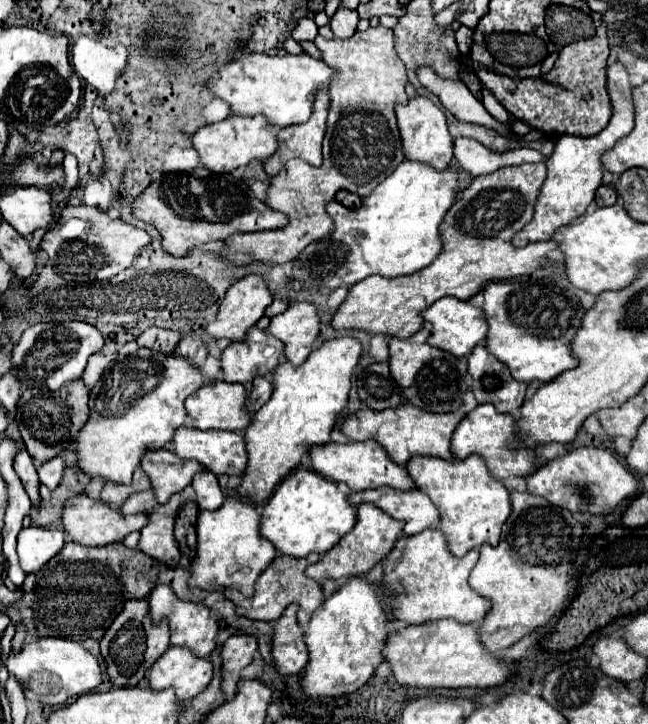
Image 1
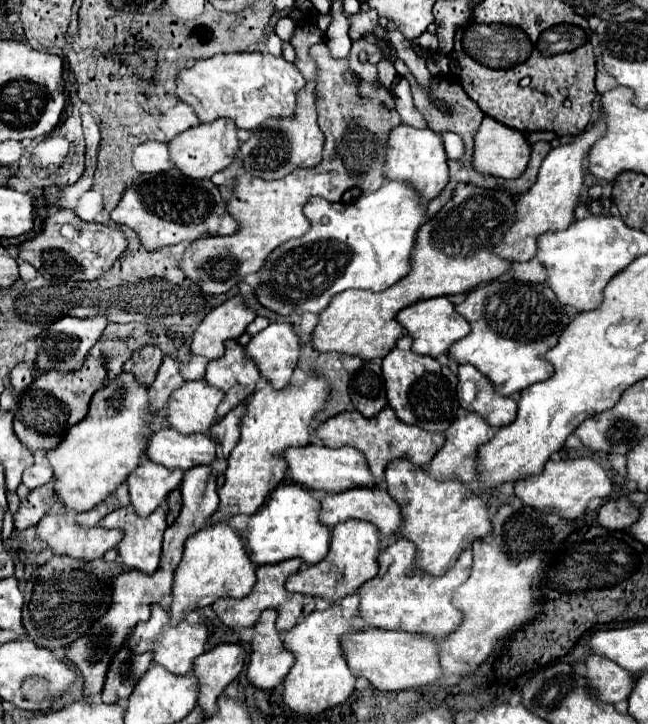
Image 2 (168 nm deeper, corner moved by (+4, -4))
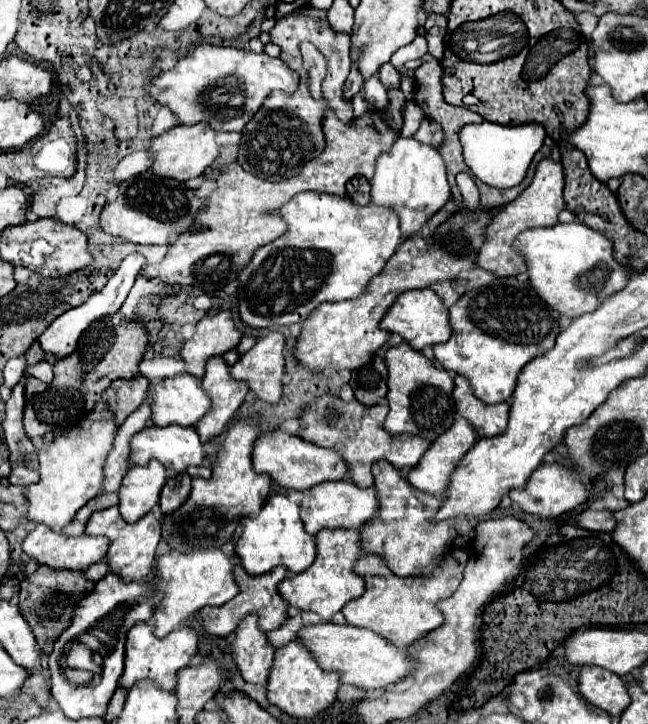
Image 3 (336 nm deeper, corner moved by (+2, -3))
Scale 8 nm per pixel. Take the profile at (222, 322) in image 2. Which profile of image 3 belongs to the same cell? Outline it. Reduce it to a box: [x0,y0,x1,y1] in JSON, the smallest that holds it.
[181,312,241,378]

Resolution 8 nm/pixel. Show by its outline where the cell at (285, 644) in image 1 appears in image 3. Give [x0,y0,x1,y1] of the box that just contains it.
[231,614,275,684]

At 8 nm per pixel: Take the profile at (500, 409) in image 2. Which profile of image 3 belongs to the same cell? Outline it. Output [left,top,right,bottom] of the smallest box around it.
[453,376,509,438]

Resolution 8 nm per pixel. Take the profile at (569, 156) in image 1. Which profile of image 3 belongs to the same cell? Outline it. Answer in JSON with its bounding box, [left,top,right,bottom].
[477,158,563,278]

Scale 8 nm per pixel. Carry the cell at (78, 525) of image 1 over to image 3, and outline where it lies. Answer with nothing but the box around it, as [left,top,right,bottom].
[23,524,109,572]

